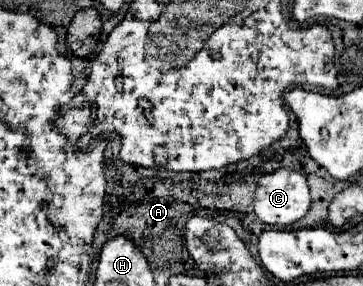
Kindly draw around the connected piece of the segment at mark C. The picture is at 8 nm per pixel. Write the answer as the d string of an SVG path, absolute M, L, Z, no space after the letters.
M279 168L269 174L263 174L257 182L253 204L255 204L255 214L259 216L261 222L271 226L289 226L309 212L311 192L309 192L307 178L291 168Z

